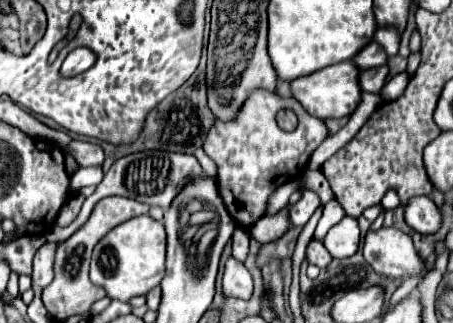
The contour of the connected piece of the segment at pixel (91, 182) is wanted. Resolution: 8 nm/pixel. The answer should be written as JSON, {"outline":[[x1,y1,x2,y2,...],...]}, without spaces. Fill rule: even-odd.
{"outline":[[89,166,89,168,79,168,73,178,71,178,71,186,77,192,81,186,97,186,103,180,103,170,101,166]]}

